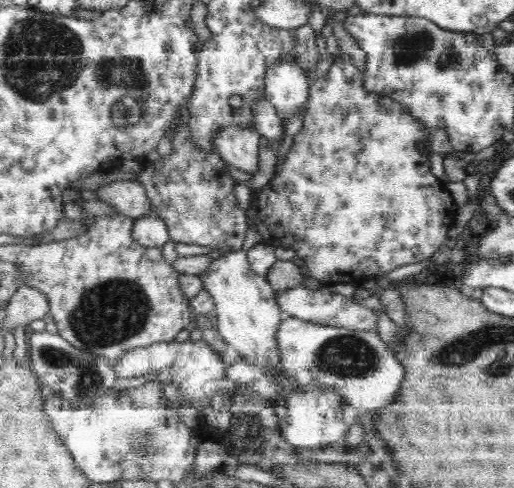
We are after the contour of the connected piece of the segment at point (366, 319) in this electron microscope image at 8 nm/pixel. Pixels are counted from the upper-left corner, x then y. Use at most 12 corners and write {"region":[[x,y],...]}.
{"region":[[304,285],[277,294],[284,317],[373,331],[377,316]]}

